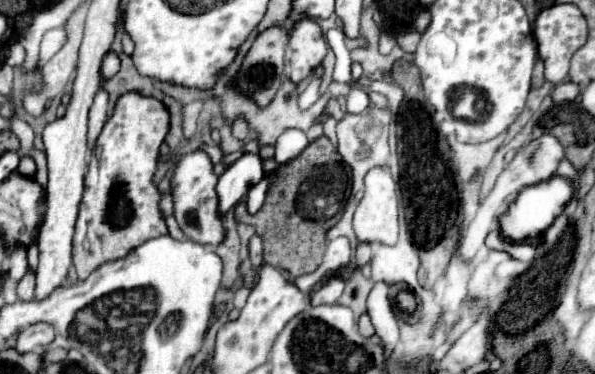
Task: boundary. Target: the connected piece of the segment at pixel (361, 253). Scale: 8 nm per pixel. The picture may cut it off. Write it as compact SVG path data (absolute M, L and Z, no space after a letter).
M357 244L357 250L355 250L355 258L357 258L357 262L355 262L355 268L361 268L365 262L369 262L371 260L371 244Z

